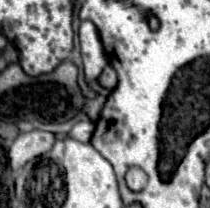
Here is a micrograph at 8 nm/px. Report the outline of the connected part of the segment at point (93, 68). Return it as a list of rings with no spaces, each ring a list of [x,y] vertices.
[[[82,22],[80,26],[80,52],[82,52],[82,62],[84,62],[84,74],[86,74],[86,80],[88,84],[102,96],[108,96],[110,90],[104,90],[98,86],[98,76],[102,72],[102,68],[106,66],[108,58],[104,54],[104,48],[102,48],[102,42],[100,42],[100,36],[98,36],[98,30],[92,22]]]

